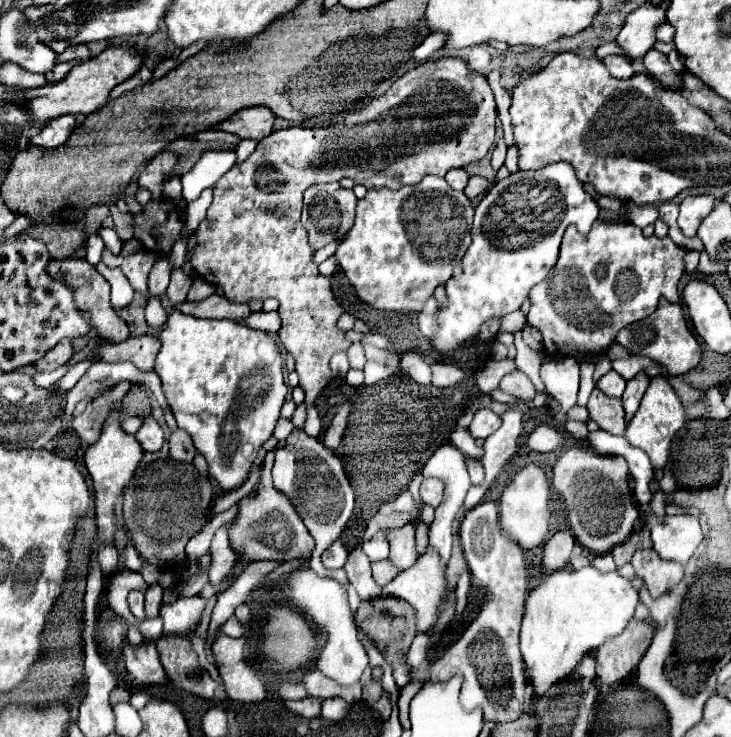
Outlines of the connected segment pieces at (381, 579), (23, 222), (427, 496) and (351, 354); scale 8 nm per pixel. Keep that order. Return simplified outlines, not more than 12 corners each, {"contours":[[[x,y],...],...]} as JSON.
{"contours":[[[388,561],[372,563],[374,581],[384,587],[398,575]],[[19,216],[5,231],[10,237],[33,226],[30,219]],[[428,477],[420,485],[420,499],[432,507],[440,505],[444,485]],[[360,343],[350,345],[347,356],[351,369],[364,367]]]}

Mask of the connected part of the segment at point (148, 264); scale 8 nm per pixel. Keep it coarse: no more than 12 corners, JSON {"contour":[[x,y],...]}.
{"contour":[[104,249],[102,261],[122,269],[134,291],[148,297],[154,253],[138,251],[124,259]]}

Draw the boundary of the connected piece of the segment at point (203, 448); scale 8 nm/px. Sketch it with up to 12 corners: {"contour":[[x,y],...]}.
{"contour":[[174,309],[154,371],[222,489],[286,397],[274,337]]}

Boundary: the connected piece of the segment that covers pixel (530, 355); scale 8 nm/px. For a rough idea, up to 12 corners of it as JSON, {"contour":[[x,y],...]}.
{"contour":[[520,331],[514,333],[516,367],[526,373],[538,391],[544,391],[538,369],[540,351],[522,341]]}

